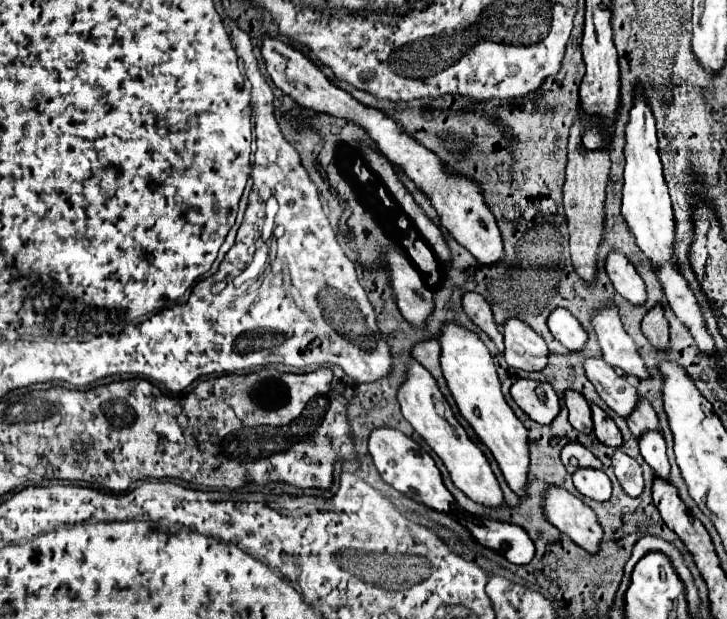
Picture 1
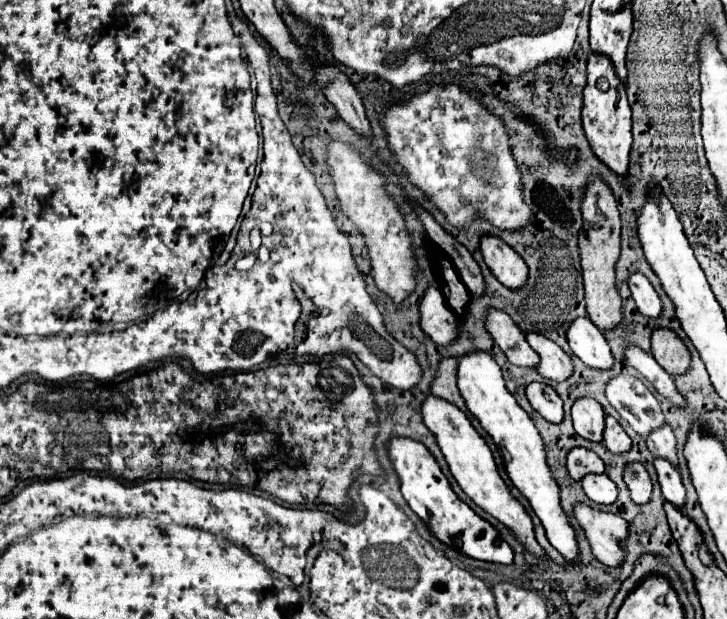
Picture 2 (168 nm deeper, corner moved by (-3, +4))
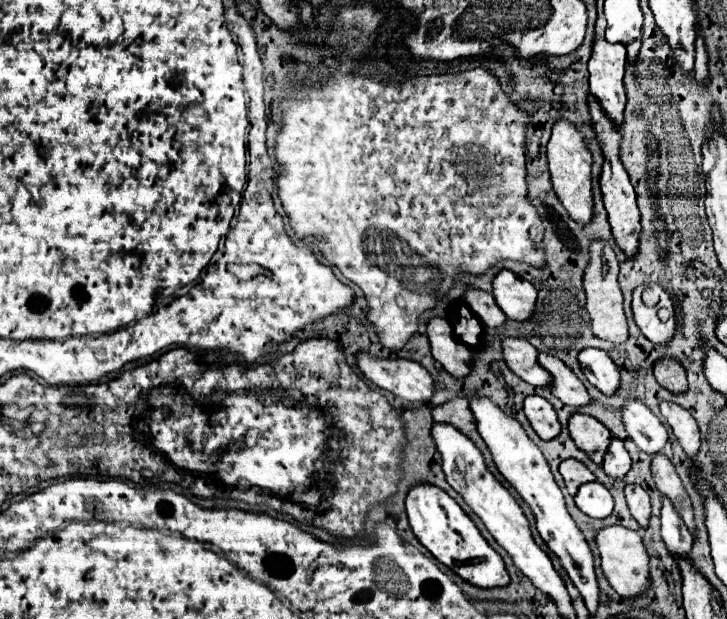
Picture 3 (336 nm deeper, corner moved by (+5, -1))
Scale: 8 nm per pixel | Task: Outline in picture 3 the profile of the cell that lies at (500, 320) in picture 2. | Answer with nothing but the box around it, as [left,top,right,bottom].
[502,338,550,388]

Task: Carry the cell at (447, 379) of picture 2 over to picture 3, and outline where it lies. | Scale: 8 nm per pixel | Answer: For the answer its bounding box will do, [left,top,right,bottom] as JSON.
[432,398,486,452]

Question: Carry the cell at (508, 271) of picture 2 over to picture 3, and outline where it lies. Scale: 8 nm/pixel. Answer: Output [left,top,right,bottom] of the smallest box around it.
[492,268,536,320]

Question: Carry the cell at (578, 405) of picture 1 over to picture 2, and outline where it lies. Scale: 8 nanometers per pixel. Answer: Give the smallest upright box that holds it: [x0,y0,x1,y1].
[572,399,604,443]

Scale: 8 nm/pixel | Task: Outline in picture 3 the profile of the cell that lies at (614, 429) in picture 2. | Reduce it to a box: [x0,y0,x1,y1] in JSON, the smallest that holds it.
[602,436,632,478]

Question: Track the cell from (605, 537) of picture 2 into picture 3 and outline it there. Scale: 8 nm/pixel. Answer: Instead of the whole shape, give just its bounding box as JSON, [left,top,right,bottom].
[596,526,648,598]

